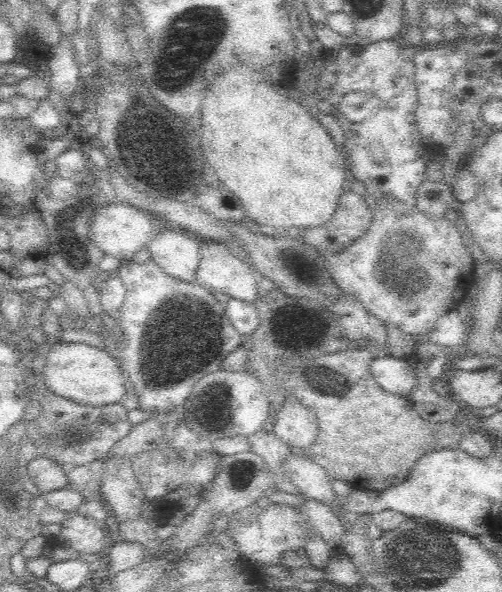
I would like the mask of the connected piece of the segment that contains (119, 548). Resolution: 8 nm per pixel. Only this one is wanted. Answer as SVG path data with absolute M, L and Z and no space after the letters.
M119 541L111 546L108 555L101 563L110 573L110 576L123 572L142 562L145 557L145 550L142 544L136 541Z

